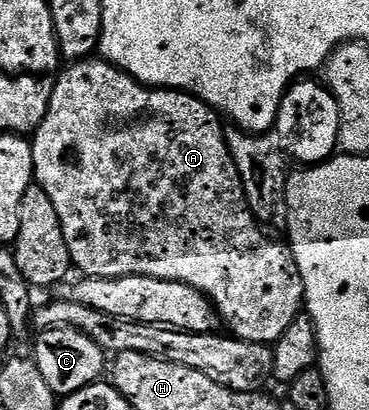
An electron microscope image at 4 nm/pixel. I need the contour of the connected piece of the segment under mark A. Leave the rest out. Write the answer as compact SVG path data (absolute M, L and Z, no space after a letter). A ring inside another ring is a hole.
M88 59L68 64L60 72L53 87L53 99L49 99L49 111L45 119L35 130L31 141L33 151L34 184L39 185L49 199L53 199L53 207L57 211L57 219L61 219L61 231L65 231L65 243L69 247L72 266L80 274L89 277L156 277L166 281L180 281L197 291L201 291L219 312L220 318L228 325L230 332L241 341L252 341L262 345L271 345L285 335L285 327L293 323L293 319L301 316L304 308L303 280L301 271L291 254L290 244L274 241L266 237L264 226L256 221L243 193L243 184L237 171L237 163L233 163L233 155L227 146L227 129L220 114L207 105L194 93L185 93L177 89L157 89L140 85L124 69L119 69L106 59ZM143 117L136 125L123 125L118 129L119 121L135 121Z

